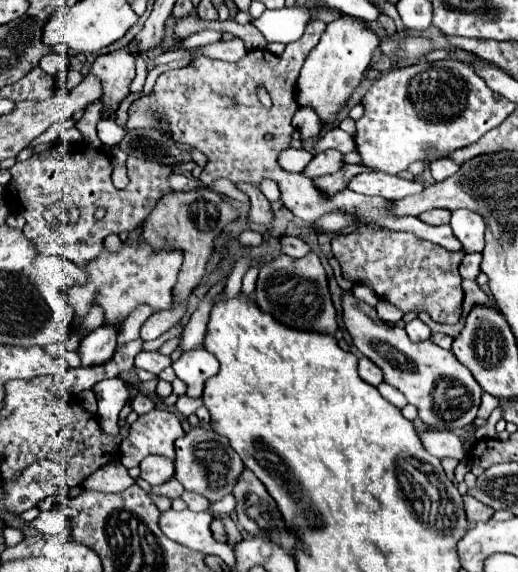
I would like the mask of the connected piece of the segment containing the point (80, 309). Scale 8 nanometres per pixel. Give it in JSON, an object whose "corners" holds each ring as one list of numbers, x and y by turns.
{"corners":[[138,240,136,244,122,244,120,252,110,254,108,250,102,250,102,254,88,262,84,270,88,270,88,286,74,286,68,290,68,300,70,306,74,308,76,316,84,318,92,304,96,302,98,306,104,308,106,312,106,324,118,324,122,322,136,306,148,304,154,310,166,310,172,306,174,296,172,288,176,284,178,270,182,266,182,256,178,250,162,250,154,252,146,240]]}

